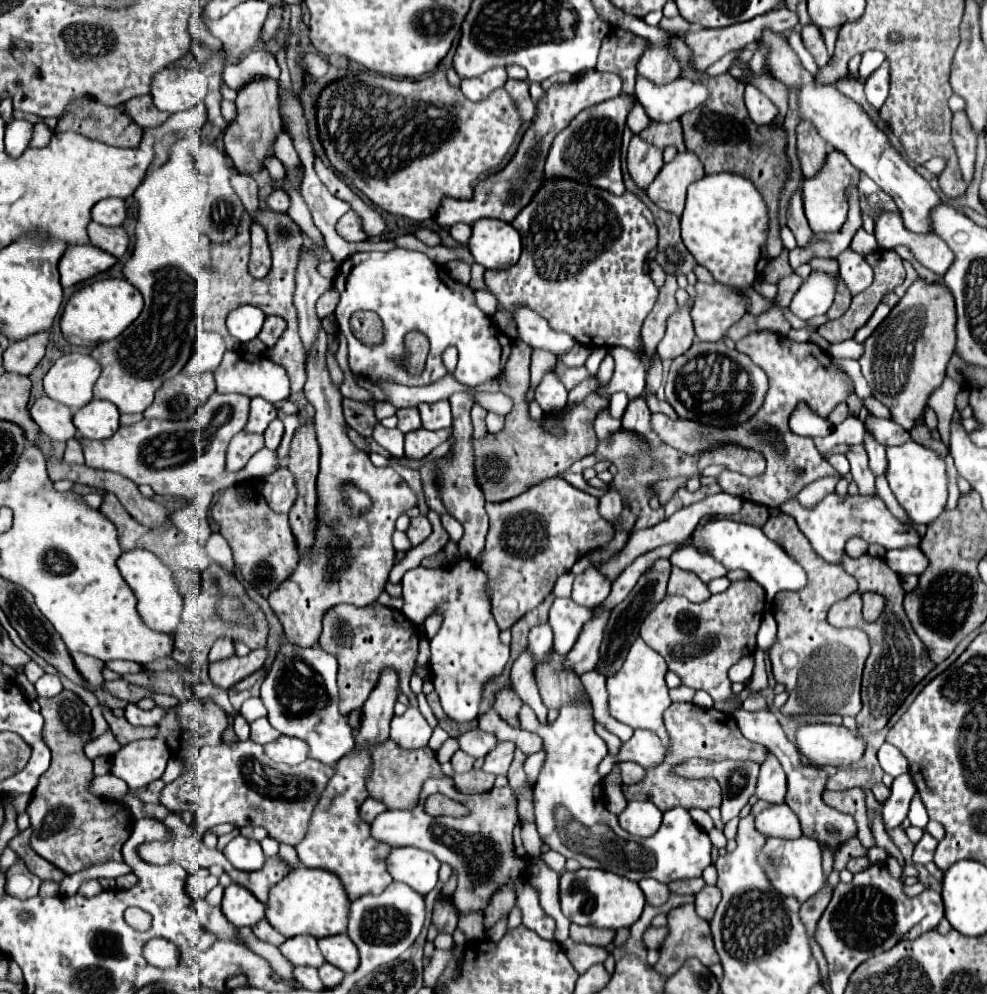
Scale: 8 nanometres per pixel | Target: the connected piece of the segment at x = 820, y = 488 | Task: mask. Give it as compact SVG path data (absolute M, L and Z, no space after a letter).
M825 477L825 479L819 479L811 485L807 485L799 495L797 495L797 501L801 501L803 507L813 507L813 503L819 503L819 499L825 497L825 493L831 493L837 485L837 479L833 477Z

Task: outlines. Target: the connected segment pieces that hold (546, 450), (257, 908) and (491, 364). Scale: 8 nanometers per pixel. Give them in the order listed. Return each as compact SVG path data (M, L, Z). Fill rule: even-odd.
M515 341L513 353L507 361L507 369L501 377L501 391L513 399L513 409L505 417L505 429L487 435L485 439L475 439L475 469L477 469L477 481L485 493L487 501L507 501L521 493L525 493L529 487L549 479L557 477L563 471L567 471L575 461L579 461L585 455L595 453L597 437L593 431L593 421L597 417L597 411L609 405L607 399L599 395L589 395L583 403L563 413L563 427L565 437L557 439L549 433L545 433L547 427L553 425L553 419L545 415L541 421L529 419L529 405L525 401L525 393L529 389L529 361L531 361L531 347L523 341Z
M231 883L223 893L223 915L235 927L253 927L265 919L265 905L259 903L245 887Z
M391 249L387 253L383 251L367 251L367 253L355 253L349 259L345 259L345 263L339 265L339 273L335 277L335 287L341 293L341 301L335 309L335 317L339 323L339 329L345 333L347 341L349 341L349 367L353 373L365 373L373 379L395 379L401 385L409 385L409 387L419 387L419 385L429 385L439 381L441 377L447 375L447 367L443 365L443 351L449 345L455 345L459 351L459 363L455 367L455 371L451 373L459 383L463 385L481 385L487 379L495 379L503 373L503 345L499 343L499 331L493 325L493 321L489 319L489 315L485 315L477 303L475 303L475 291L459 281L453 281L449 277L449 273L439 269L439 265L435 265L425 253L419 251L407 251L407 249ZM359 309L371 309L375 311L381 321L383 321L383 341L381 345L363 345L351 331L349 327L349 317L353 311ZM411 331L419 331L429 339L429 355L425 361L425 367L421 373L409 373L409 369L405 367L405 359L407 359L407 347L405 347L405 335Z

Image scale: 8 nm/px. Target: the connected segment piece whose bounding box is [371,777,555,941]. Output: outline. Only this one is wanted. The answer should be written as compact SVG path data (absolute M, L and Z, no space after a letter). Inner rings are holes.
M429 779L421 791L421 801L411 811L383 811L371 827L373 839L387 843L391 847L417 847L433 853L439 861L447 861L453 869L459 871L459 885L453 893L453 903L459 913L467 911L483 911L489 903L489 897L509 879L515 879L515 891L517 891L517 905L523 913L523 925L543 939L553 939L555 933L555 921L541 909L537 891L529 885L529 881L523 877L527 867L527 853L521 843L521 821L515 811L513 791L511 787L503 789L491 789L487 793L475 793L465 795L455 789L453 779ZM441 793L445 797L451 797L459 803L463 803L469 813L463 817L433 817L425 813L425 799L429 795Z

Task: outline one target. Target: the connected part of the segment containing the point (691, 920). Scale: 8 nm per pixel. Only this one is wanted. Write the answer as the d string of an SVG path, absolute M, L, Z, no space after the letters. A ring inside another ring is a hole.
M685 903L679 905L675 909L669 911L669 925L667 925L667 937L663 941L663 945L659 947L659 961L653 965L655 971L659 971L661 975L673 975L689 957L699 959L705 967L719 963L719 955L713 947L713 939L711 939L711 929L709 923L701 917L695 915L695 905L693 903Z

